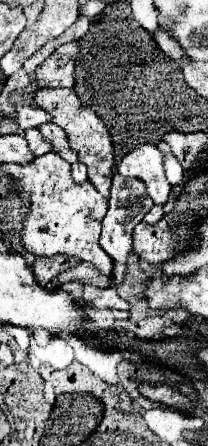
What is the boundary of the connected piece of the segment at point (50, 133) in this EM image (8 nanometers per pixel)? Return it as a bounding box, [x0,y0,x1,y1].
[40,122,78,164]

